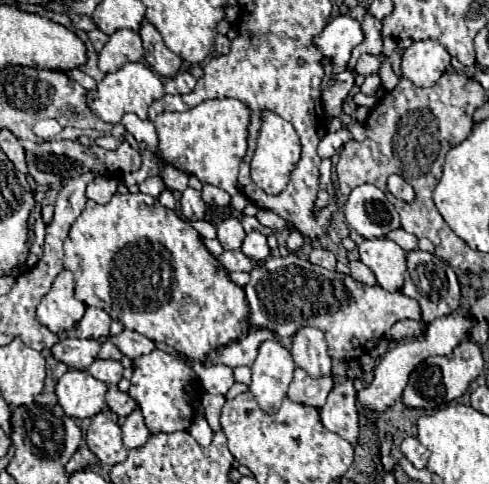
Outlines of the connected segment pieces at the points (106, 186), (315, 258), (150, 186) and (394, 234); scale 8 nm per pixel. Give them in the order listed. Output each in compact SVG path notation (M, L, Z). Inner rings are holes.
M97 176L91 184L87 184L87 198L97 204L107 204L115 192L117 182L111 176Z
M313 248L311 254L309 254L309 260L311 260L313 264L317 264L317 266L329 270L329 272L335 270L335 256L333 256L331 252L323 250L323 248Z
M153 176L153 178L147 178L143 184L139 184L139 190L143 194L149 194L149 196L157 198L163 190L167 190L167 186L163 184L163 180L159 176Z
M403 228L391 230L391 232L387 234L387 238L389 238L389 240L393 240L393 242L397 242L405 252L411 252L411 250L415 250L415 248L417 248L417 236L415 236L415 234L405 232Z

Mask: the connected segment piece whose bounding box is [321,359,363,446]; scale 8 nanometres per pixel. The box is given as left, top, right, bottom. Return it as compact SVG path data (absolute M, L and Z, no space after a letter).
M357 359L346 363L347 380L337 384L329 396L325 406L321 408L321 422L327 430L339 434L353 446L361 444L361 428L359 428L359 412L357 412L357 390L354 380L363 374Z

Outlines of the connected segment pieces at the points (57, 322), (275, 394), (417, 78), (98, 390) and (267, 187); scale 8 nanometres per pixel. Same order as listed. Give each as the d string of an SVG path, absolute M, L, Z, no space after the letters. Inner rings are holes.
M63 270L37 306L37 320L55 334L75 328L83 318L85 304L73 296L73 286L71 272Z
M265 340L251 366L253 382L249 390L265 412L275 412L293 380L295 362L291 352L277 340Z
M413 42L401 54L401 76L417 88L431 88L445 72L445 62L449 62L449 54L439 42Z
M67 370L61 380L55 386L55 394L59 404L63 406L63 410L67 412L67 416L73 418L91 418L99 412L105 410L105 394L107 394L107 384L103 384L101 380L93 378L87 370Z
M263 110L261 128L259 128L259 136L257 136L257 148L255 148L255 156L251 160L253 182L267 194L281 194L287 188L291 172L293 172L295 164L299 162L299 158L301 158L301 142L299 142L295 128L287 120L277 116L275 112Z

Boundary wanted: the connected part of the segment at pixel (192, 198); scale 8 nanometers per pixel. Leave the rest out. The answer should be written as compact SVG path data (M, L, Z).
M187 188L181 198L181 214L189 220L201 220L205 216L205 202L199 190Z

